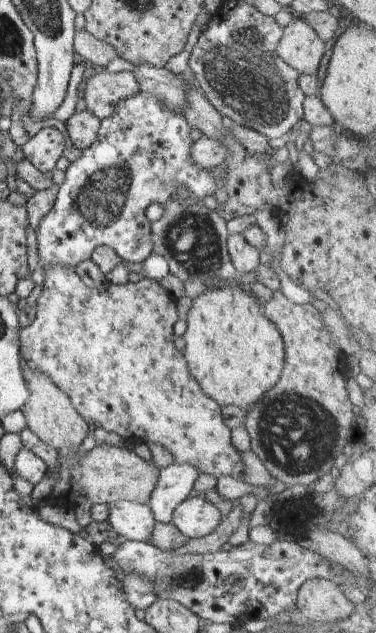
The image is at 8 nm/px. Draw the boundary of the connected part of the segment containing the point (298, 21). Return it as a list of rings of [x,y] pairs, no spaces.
[[[295,17],[292,23],[283,28],[282,37],[277,45],[277,56],[280,56],[289,66],[292,66],[299,73],[316,76],[319,62],[325,52],[325,43],[319,35],[309,26],[309,23],[302,17]]]

